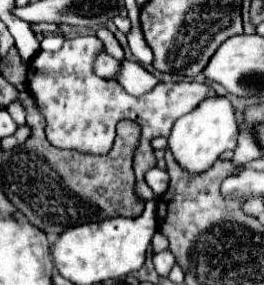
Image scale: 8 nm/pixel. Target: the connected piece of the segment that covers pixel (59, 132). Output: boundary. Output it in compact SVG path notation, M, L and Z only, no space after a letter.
M76 36L72 40L66 38L64 46L58 52L40 50L38 54L34 54L34 60L28 62L26 82L30 94L36 100L36 106L46 118L46 138L52 146L62 150L78 150L84 154L108 154L114 144L116 124L124 118L138 122L142 126L142 138L134 154L134 192L142 198L142 202L156 200L158 196L144 180L144 174L156 164L150 140L156 136L168 136L172 124L180 116L198 108L206 98L216 98L218 94L212 86L200 82L172 82L156 84L150 92L136 98L124 92L122 86L118 86L118 82L106 80L94 72L94 62L100 52L104 52L104 46L98 36Z

